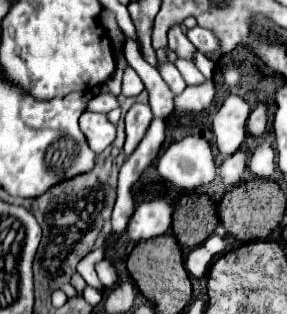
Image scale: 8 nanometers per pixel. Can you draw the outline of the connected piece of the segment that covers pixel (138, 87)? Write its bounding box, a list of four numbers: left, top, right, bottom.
[122,67,144,97]

